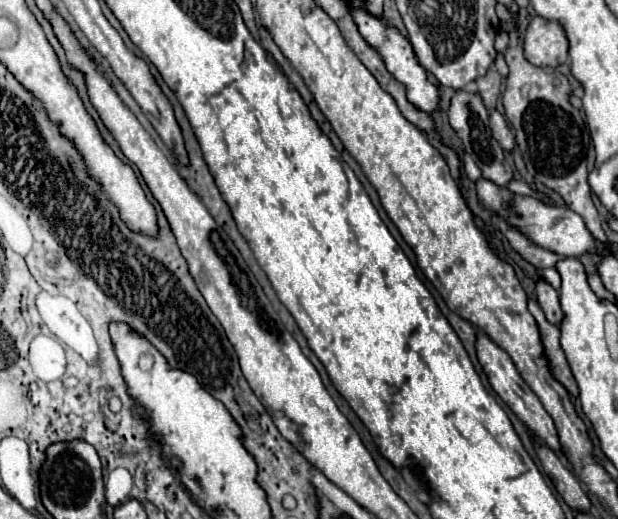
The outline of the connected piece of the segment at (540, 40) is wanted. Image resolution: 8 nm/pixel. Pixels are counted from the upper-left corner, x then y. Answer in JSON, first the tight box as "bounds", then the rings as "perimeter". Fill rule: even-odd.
{"bounds":[524,16,568,68],"perimeter":[[[536,16],[524,36],[526,60],[540,68],[556,68],[568,60],[568,38],[556,20]]]}

